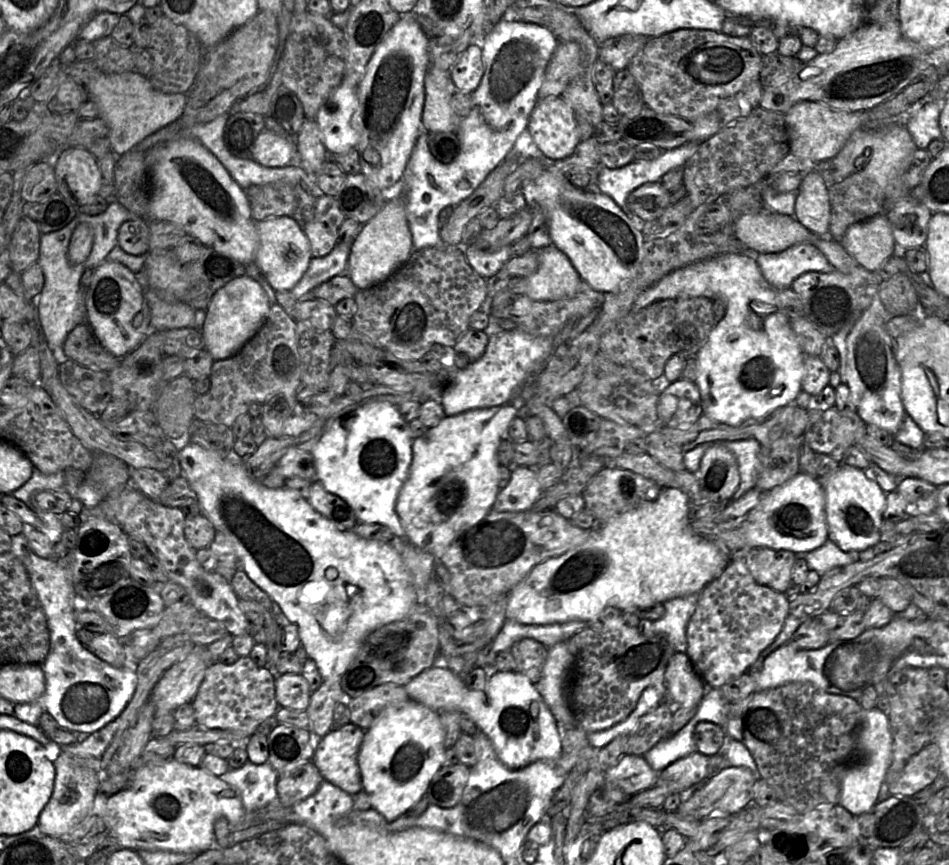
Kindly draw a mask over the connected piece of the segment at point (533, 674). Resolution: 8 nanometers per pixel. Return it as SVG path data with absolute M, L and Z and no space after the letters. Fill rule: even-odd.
M525 638L516 642L509 651L516 662L515 672L536 685L548 655L548 648L534 639Z

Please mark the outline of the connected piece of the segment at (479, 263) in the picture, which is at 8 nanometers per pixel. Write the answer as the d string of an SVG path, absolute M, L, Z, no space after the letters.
M474 245L466 246L464 251L470 266L485 279L497 274L512 258L510 245L503 246L492 253L481 251Z

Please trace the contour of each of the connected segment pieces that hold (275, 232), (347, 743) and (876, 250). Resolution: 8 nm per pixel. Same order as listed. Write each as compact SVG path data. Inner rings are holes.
M280 216L256 222L259 236L255 263L269 285L277 291L291 291L306 272L313 257L303 227L292 217Z
M352 723L331 729L319 739L312 758L324 780L350 795L363 789L358 753L364 736L365 730Z
M884 212L852 224L840 244L859 266L871 272L879 269L898 248Z

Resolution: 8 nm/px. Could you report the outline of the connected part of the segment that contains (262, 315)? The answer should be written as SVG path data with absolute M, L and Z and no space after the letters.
M248 275L235 278L220 288L209 303L202 327L205 348L213 359L225 360L238 353L263 326L268 318L270 306L263 287Z

